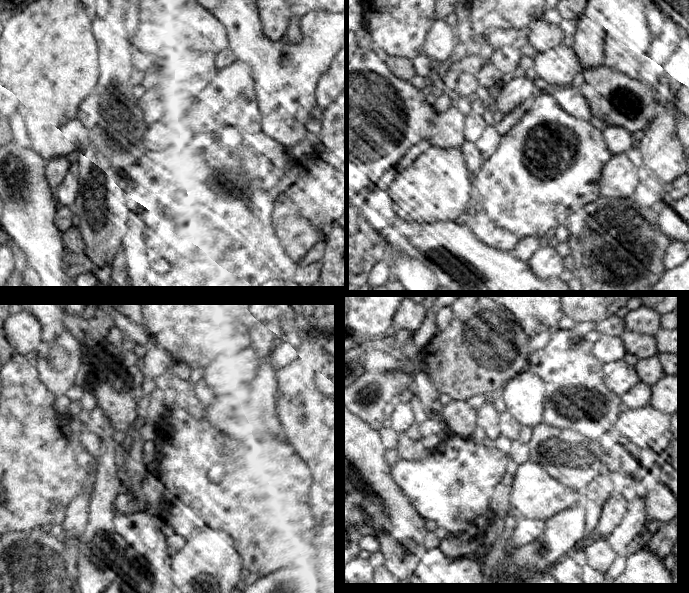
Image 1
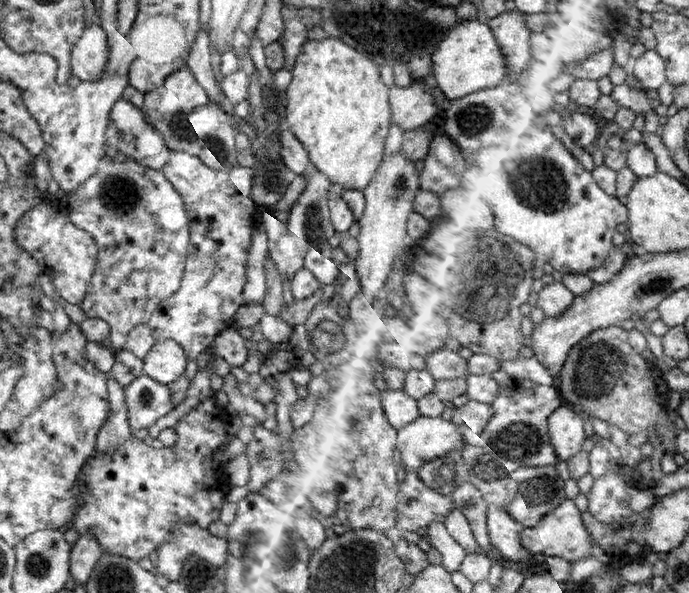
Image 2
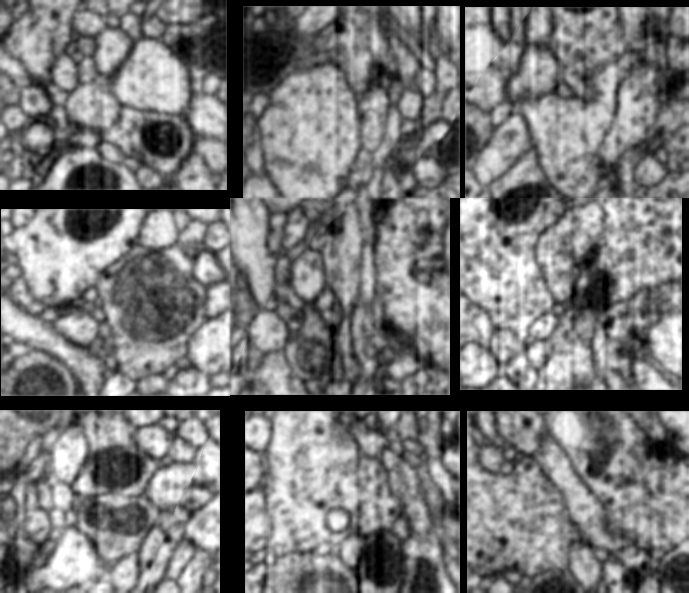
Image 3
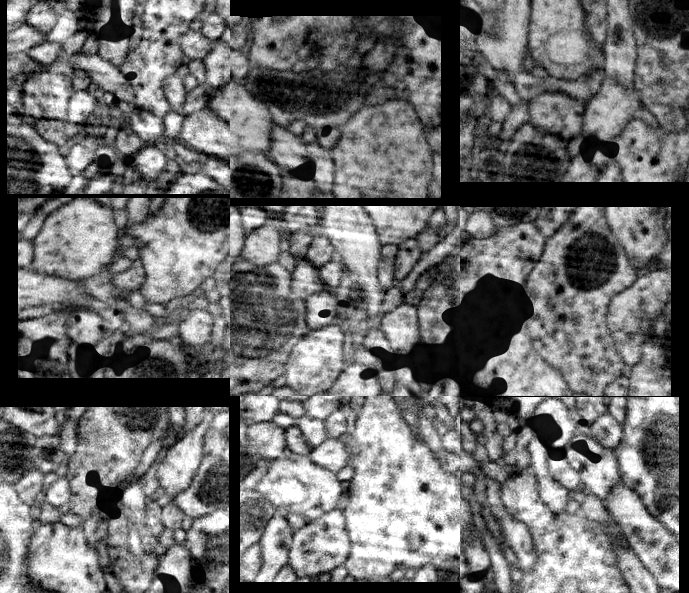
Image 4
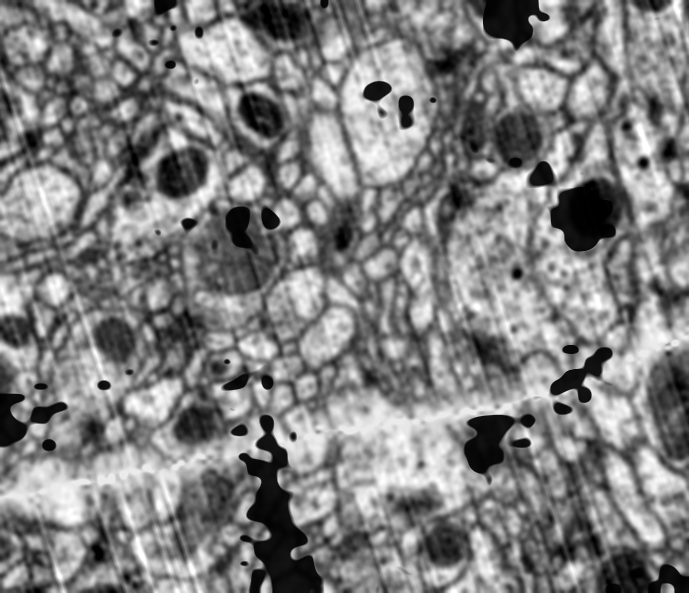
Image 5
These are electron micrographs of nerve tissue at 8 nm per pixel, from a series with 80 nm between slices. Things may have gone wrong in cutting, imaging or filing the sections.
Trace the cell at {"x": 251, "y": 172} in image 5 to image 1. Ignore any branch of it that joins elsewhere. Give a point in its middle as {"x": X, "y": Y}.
{"x": 619, "y": 181}

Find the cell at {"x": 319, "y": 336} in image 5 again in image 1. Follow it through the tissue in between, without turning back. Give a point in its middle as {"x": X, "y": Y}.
{"x": 23, "y": 331}

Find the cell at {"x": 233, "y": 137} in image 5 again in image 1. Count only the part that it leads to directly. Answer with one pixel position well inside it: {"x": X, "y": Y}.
{"x": 558, "y": 66}

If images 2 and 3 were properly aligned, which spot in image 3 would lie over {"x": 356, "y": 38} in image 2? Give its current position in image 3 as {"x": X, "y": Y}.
{"x": 286, "y": 62}

